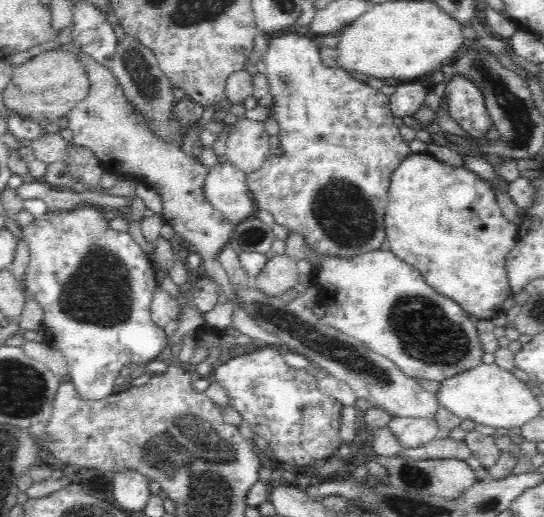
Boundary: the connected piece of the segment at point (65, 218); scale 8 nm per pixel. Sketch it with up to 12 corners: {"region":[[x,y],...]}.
{"region":[[81,205],[22,229],[42,341],[81,400],[178,350],[160,277]]}

